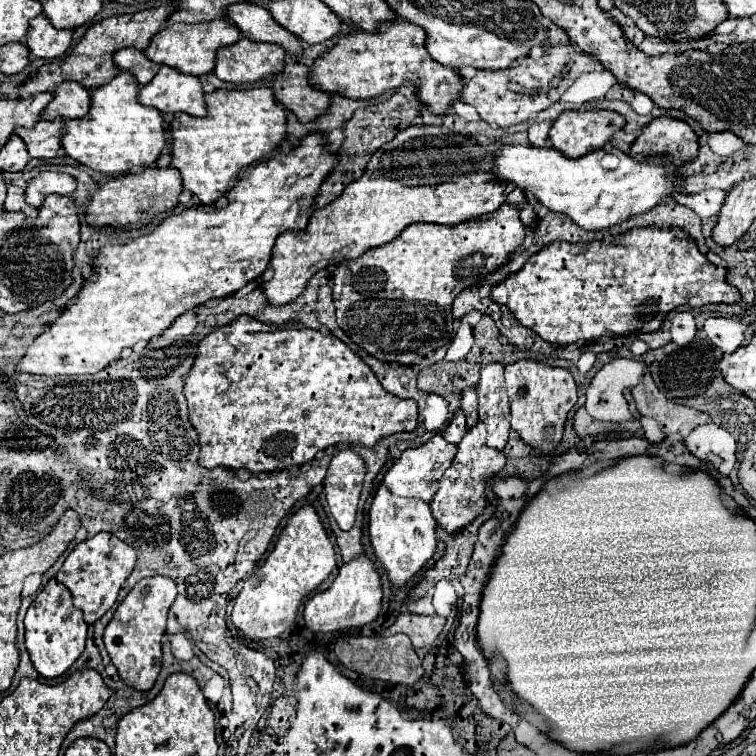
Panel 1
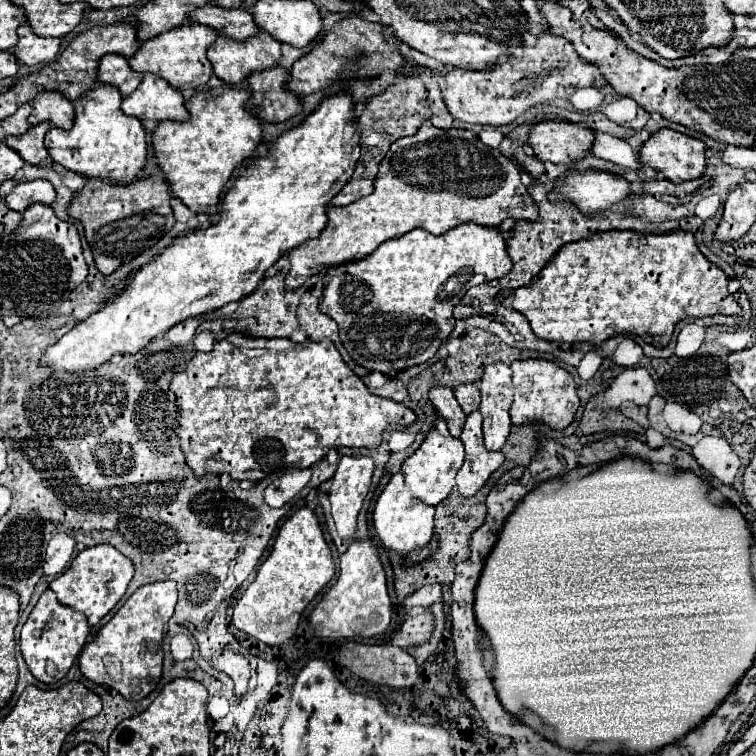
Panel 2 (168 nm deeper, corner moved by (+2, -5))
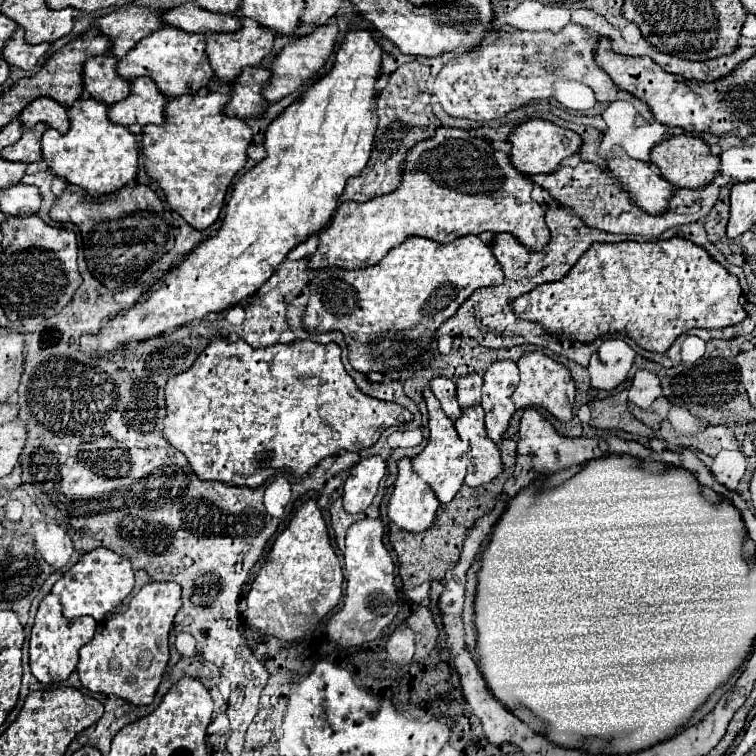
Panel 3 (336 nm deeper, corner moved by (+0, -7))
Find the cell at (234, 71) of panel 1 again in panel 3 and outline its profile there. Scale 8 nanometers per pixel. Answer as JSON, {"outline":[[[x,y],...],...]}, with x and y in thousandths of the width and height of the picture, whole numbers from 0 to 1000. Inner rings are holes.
{"outline":[[[317,22],[317,30],[320,36],[312,44],[280,44],[272,52],[272,73],[278,78],[278,86],[286,102],[296,110],[307,110],[307,104],[312,104],[312,99],[320,94],[320,89],[344,86],[344,81],[360,67],[360,54],[362,54],[360,38],[344,36],[344,30],[328,22]]]}

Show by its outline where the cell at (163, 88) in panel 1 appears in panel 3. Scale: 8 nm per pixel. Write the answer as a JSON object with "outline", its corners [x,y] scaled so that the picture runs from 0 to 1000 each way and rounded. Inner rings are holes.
{"outline":[[[183,102],[172,107],[169,128],[143,142],[143,157],[156,165],[214,165],[220,136],[222,131],[209,123],[196,102]]]}

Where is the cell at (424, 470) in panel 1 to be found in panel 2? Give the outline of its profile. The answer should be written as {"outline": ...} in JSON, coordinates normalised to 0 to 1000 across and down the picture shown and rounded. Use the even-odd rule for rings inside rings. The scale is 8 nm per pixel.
{"outline":[[[579,549],[579,557],[582,560],[574,567],[569,567],[561,586],[553,591],[553,597],[532,612],[532,628],[534,628],[537,644],[542,647],[542,652],[550,655],[553,663],[563,663],[566,668],[579,668],[582,663],[593,657],[593,652],[601,644],[601,628],[611,618],[611,610],[614,610],[611,583],[601,581],[593,573],[593,565],[582,549]]]}

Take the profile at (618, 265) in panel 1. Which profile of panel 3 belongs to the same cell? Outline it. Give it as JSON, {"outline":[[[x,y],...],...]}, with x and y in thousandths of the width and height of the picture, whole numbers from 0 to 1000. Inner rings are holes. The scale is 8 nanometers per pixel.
{"outline":[[[889,313],[868,321],[783,321],[746,369],[714,377],[688,396],[680,396],[677,409],[685,419],[714,427],[735,448],[783,454],[796,443],[820,440],[839,448],[841,456],[854,464],[881,467],[892,448],[910,435],[955,435],[984,425],[987,411],[979,403],[979,390],[981,382],[976,369],[944,345],[931,327],[905,313]]]}

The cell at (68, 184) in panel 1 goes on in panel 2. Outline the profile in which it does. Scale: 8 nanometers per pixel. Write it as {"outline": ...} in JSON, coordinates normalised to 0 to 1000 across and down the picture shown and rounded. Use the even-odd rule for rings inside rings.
{"outline":[[[45,237],[45,239],[32,239],[19,247],[13,258],[8,258],[8,271],[19,279],[34,279],[37,271],[42,269],[61,269],[74,263],[74,250],[66,245],[61,237]]]}

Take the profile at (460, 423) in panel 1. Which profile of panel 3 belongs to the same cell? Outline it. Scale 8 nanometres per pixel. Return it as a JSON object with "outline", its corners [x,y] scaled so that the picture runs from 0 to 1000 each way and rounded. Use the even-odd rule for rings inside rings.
{"outline":[[[574,499],[569,504],[569,509],[571,509],[571,517],[574,517],[577,528],[582,530],[587,546],[598,557],[603,557],[606,549],[608,549],[608,544],[611,544],[608,536],[606,536],[606,528],[603,528],[603,509],[595,501],[590,501],[590,499]]]}

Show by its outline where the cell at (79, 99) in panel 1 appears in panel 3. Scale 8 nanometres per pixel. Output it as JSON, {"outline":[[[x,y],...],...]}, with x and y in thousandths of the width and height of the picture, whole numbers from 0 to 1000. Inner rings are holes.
{"outline":[[[53,128],[42,134],[29,149],[26,149],[32,168],[45,168],[48,163],[61,163],[69,171],[77,171],[79,176],[87,176],[93,171],[90,160],[90,144],[71,131]]]}

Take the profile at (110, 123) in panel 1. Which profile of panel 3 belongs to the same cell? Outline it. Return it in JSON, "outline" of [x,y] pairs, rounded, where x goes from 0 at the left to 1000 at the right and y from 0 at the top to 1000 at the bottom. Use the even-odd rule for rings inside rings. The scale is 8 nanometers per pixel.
{"outline":[[[103,131],[90,144],[93,173],[82,179],[63,168],[53,184],[56,210],[63,216],[63,224],[90,242],[108,247],[119,261],[148,255],[175,239],[183,229],[180,184],[164,165],[143,160],[140,144],[143,142],[127,131]]]}

